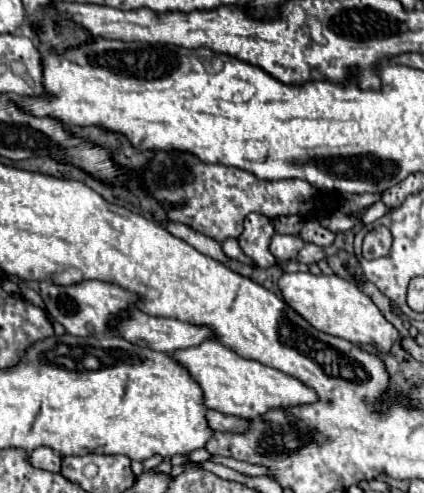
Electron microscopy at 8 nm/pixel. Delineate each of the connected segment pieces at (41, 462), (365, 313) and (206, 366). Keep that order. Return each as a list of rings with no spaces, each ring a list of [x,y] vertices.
[[[37,448],[31,452],[29,456],[31,464],[35,468],[41,468],[41,470],[49,470],[49,472],[59,472],[61,470],[61,460],[63,456],[53,452],[51,448]]]
[[[283,272],[279,278],[279,292],[297,314],[321,332],[345,338],[353,344],[375,344],[379,352],[389,352],[391,346],[399,342],[399,332],[383,318],[375,302],[345,278],[335,274],[313,276],[309,272]]]
[[[203,340],[197,346],[175,350],[173,360],[179,366],[187,368],[187,374],[199,384],[203,392],[203,404],[223,414],[253,418],[265,414],[267,410],[285,410],[295,404],[311,404],[317,400],[317,394],[311,388],[303,386],[297,378],[287,376],[275,368],[263,366],[259,362],[245,360],[237,356],[233,350],[219,344],[217,340]]]

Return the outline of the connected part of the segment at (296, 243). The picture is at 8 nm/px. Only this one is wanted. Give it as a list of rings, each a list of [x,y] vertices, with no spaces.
[[[275,234],[271,240],[271,254],[277,260],[293,260],[297,256],[297,252],[303,248],[303,240],[299,236],[283,236],[283,234]]]

